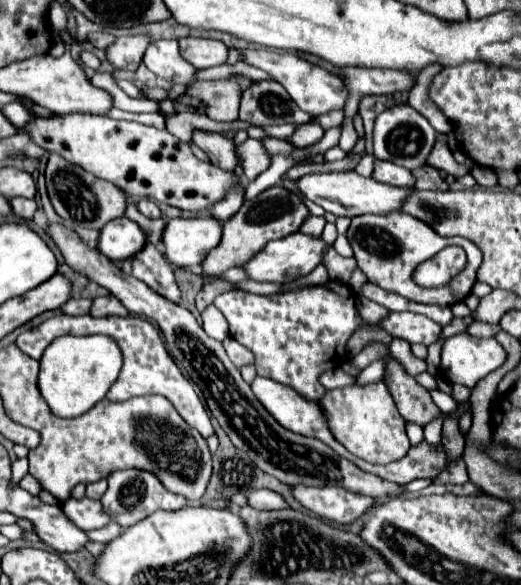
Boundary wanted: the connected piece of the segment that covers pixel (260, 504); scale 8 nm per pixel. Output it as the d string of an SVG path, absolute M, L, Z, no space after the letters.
M260 489L260 491L248 493L248 505L252 505L254 509L286 509L288 507L284 497L270 489Z

